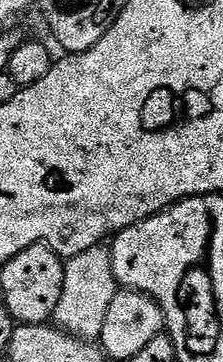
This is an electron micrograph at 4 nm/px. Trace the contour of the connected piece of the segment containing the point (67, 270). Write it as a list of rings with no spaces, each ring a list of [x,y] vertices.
[[[107,246],[91,247],[86,249],[86,253],[71,256],[64,265],[62,301],[58,301],[54,316],[55,326],[61,331],[69,331],[79,339],[99,340],[102,324],[106,322],[106,313],[110,309],[110,301],[114,301],[117,290],[118,284],[112,268],[112,252]]]

